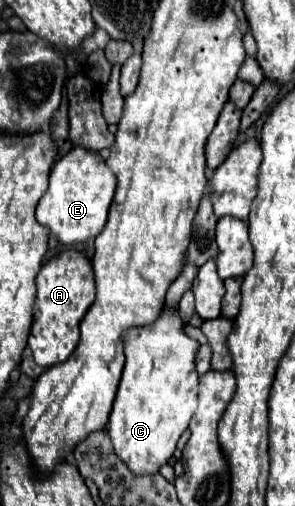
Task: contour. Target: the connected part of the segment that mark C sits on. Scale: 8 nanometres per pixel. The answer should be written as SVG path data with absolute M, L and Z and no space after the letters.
M164 304L156 322L128 328L122 344L126 364L110 412L108 434L120 460L142 476L144 472L158 472L172 458L180 434L190 430L188 422L198 406L196 352L200 344L184 332L178 306L170 308L168 304Z

